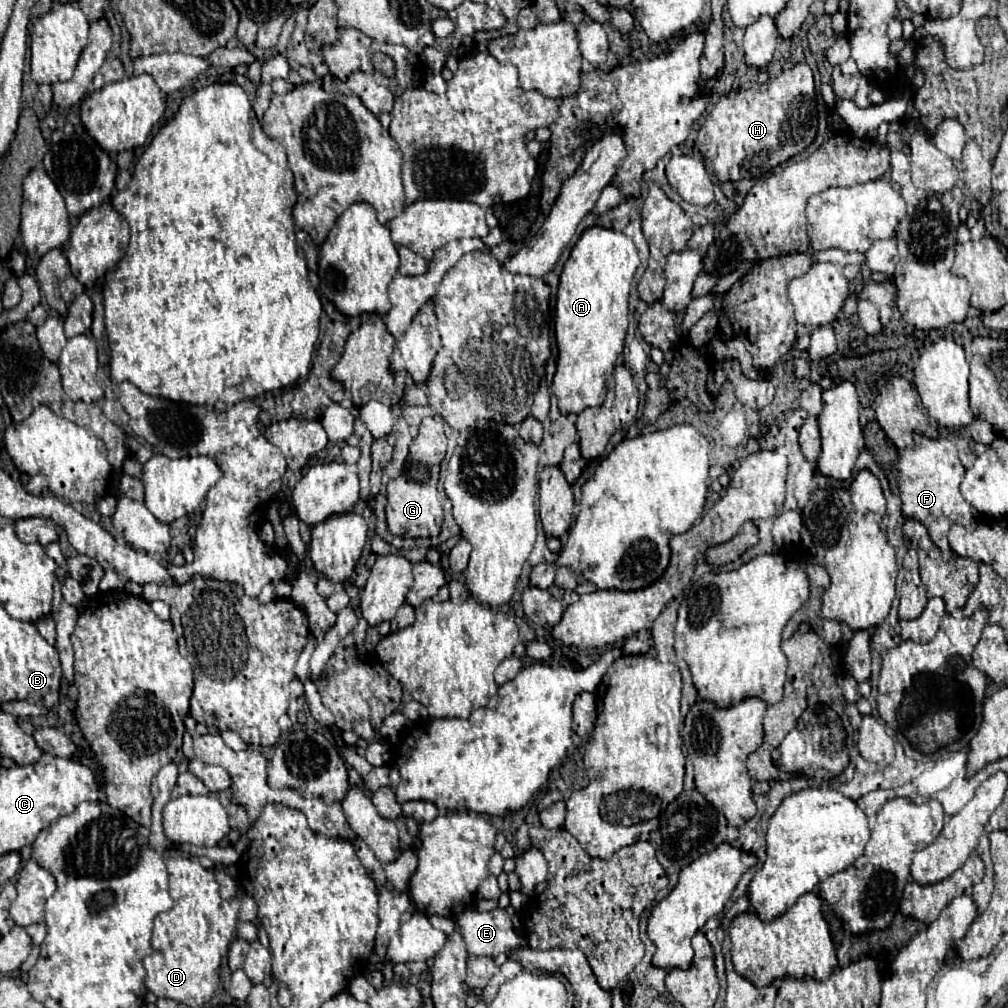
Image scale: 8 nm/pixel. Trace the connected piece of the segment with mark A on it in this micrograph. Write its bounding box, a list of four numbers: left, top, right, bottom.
[552,227,640,415]

